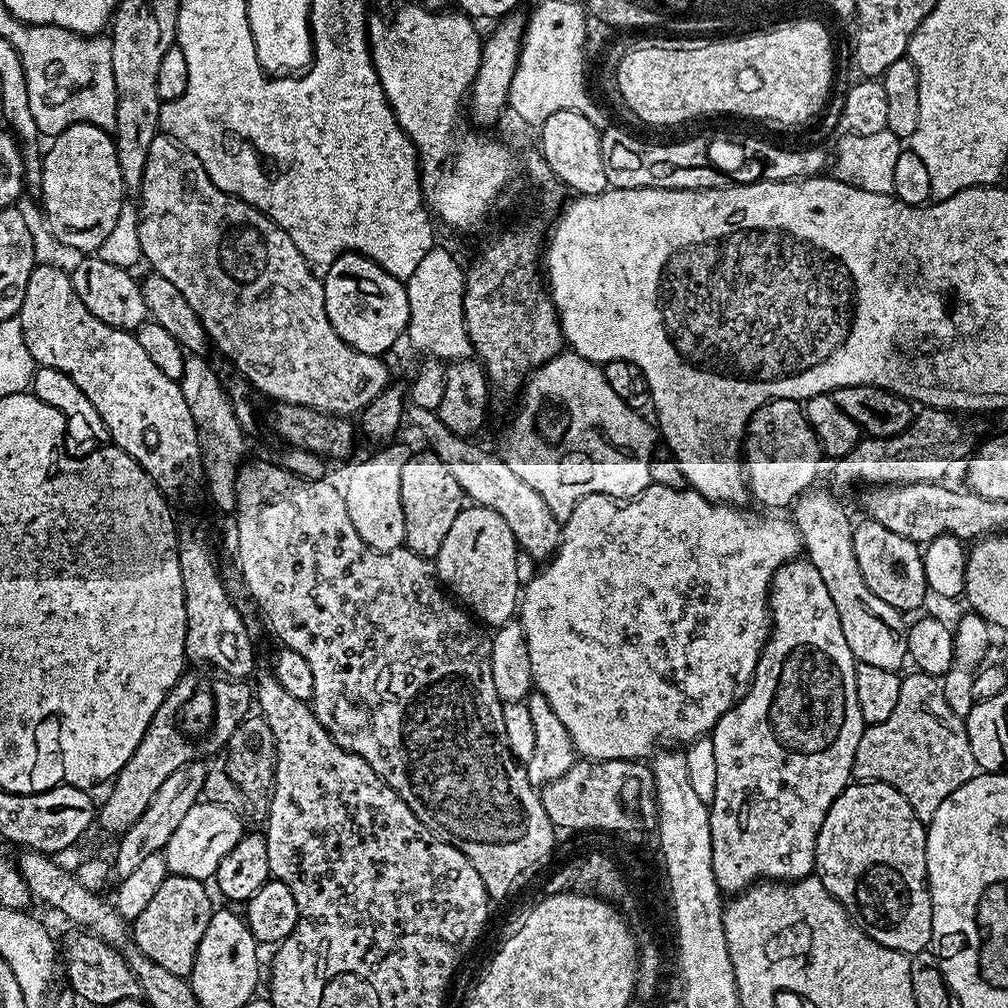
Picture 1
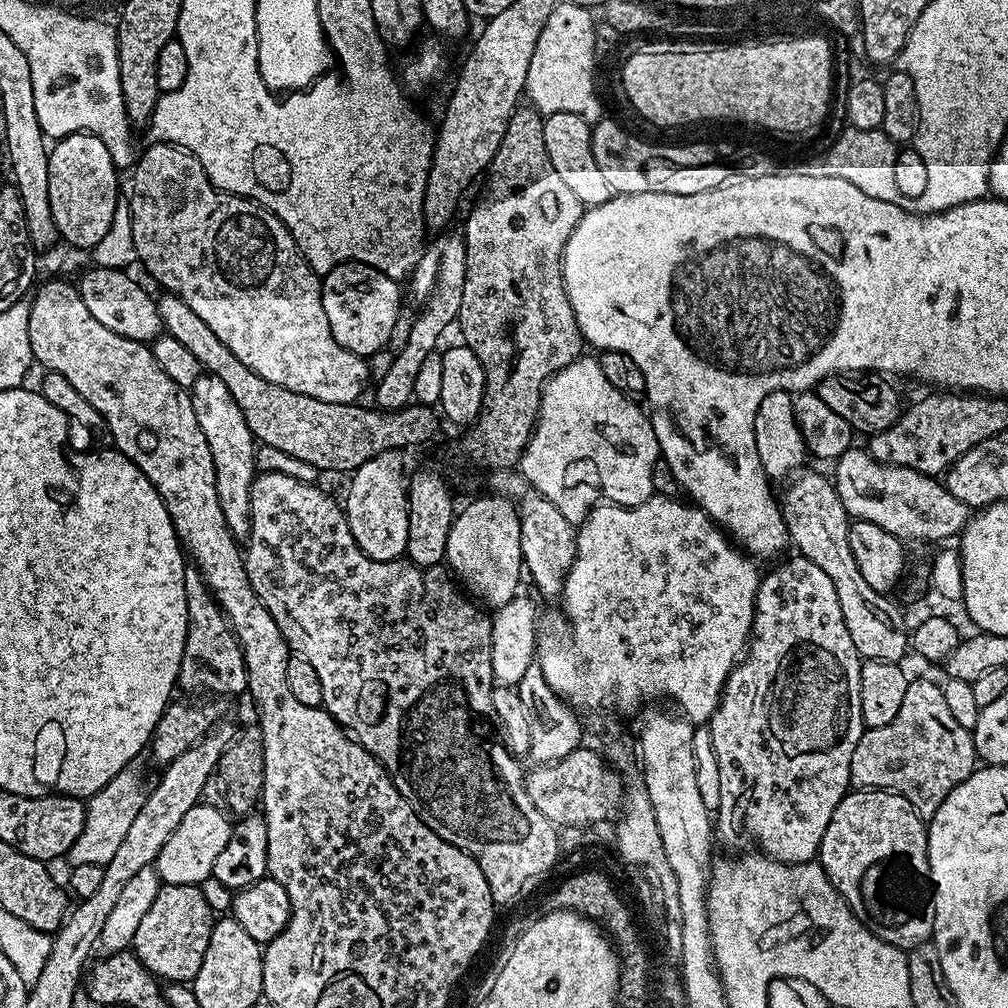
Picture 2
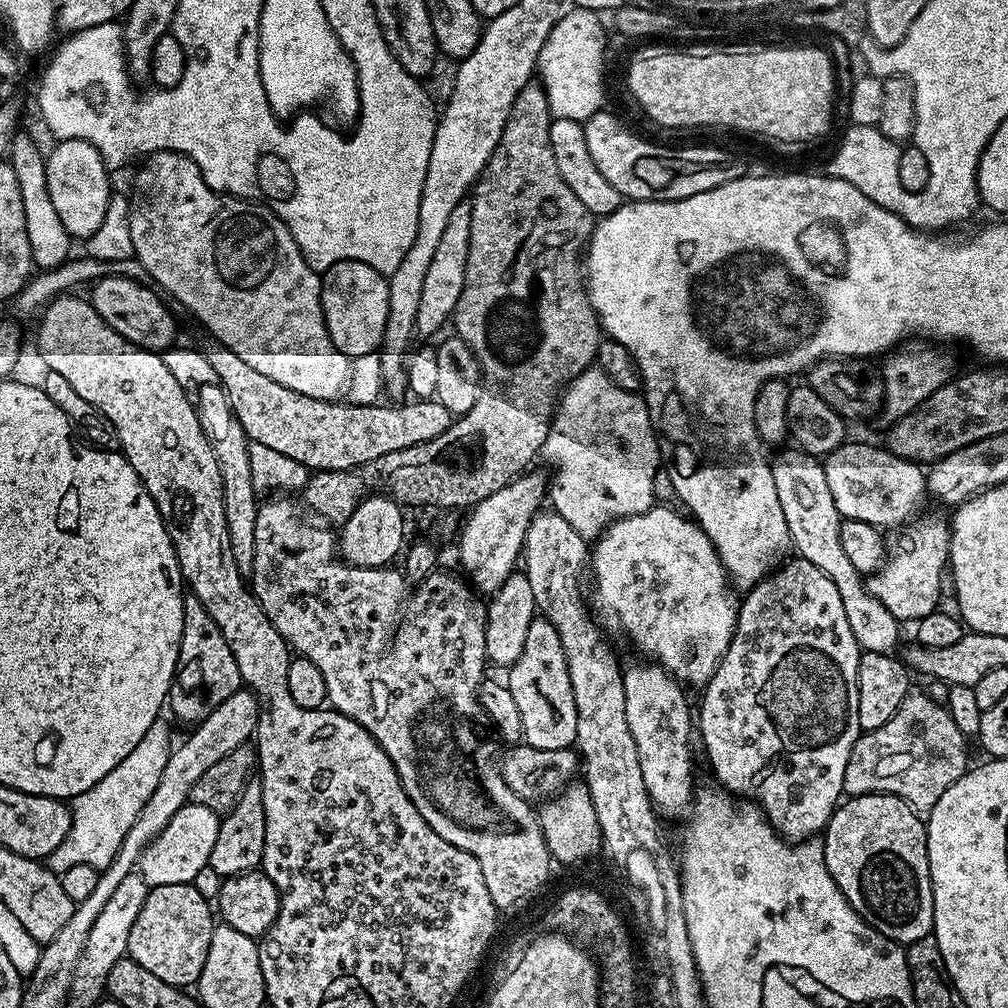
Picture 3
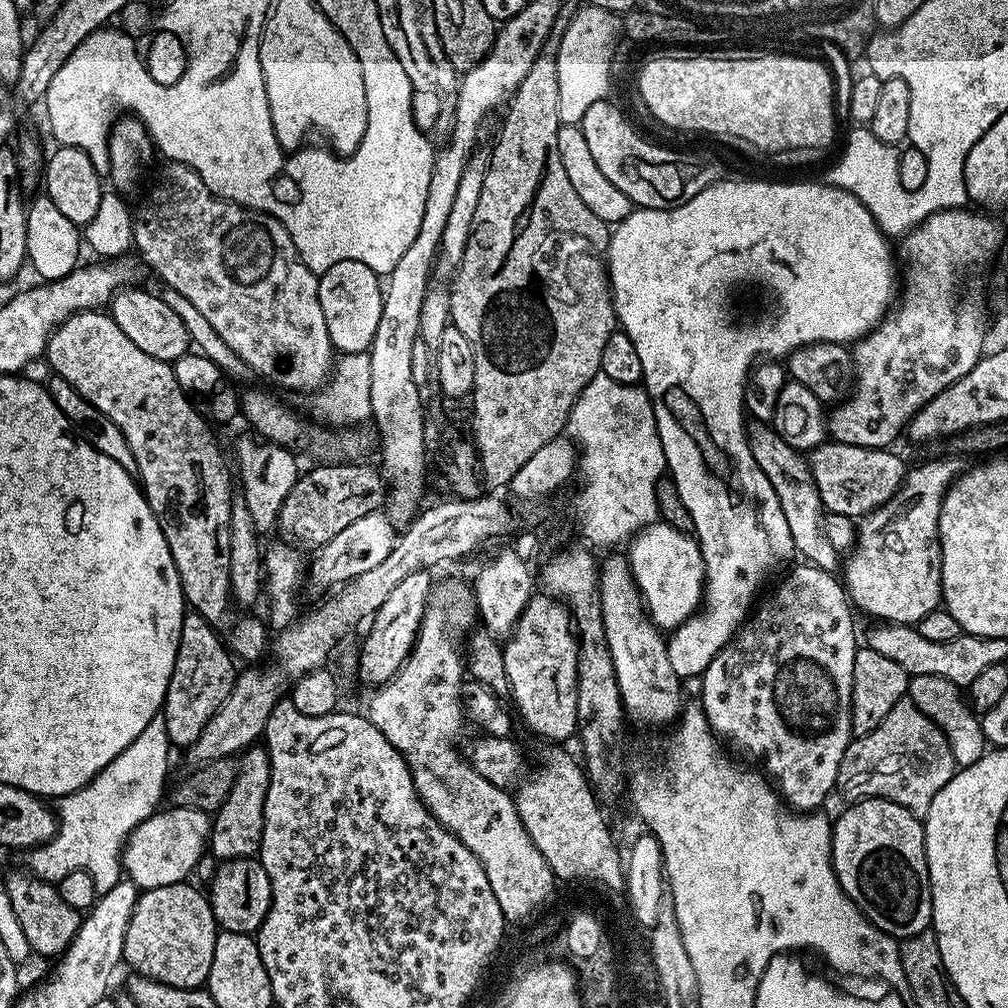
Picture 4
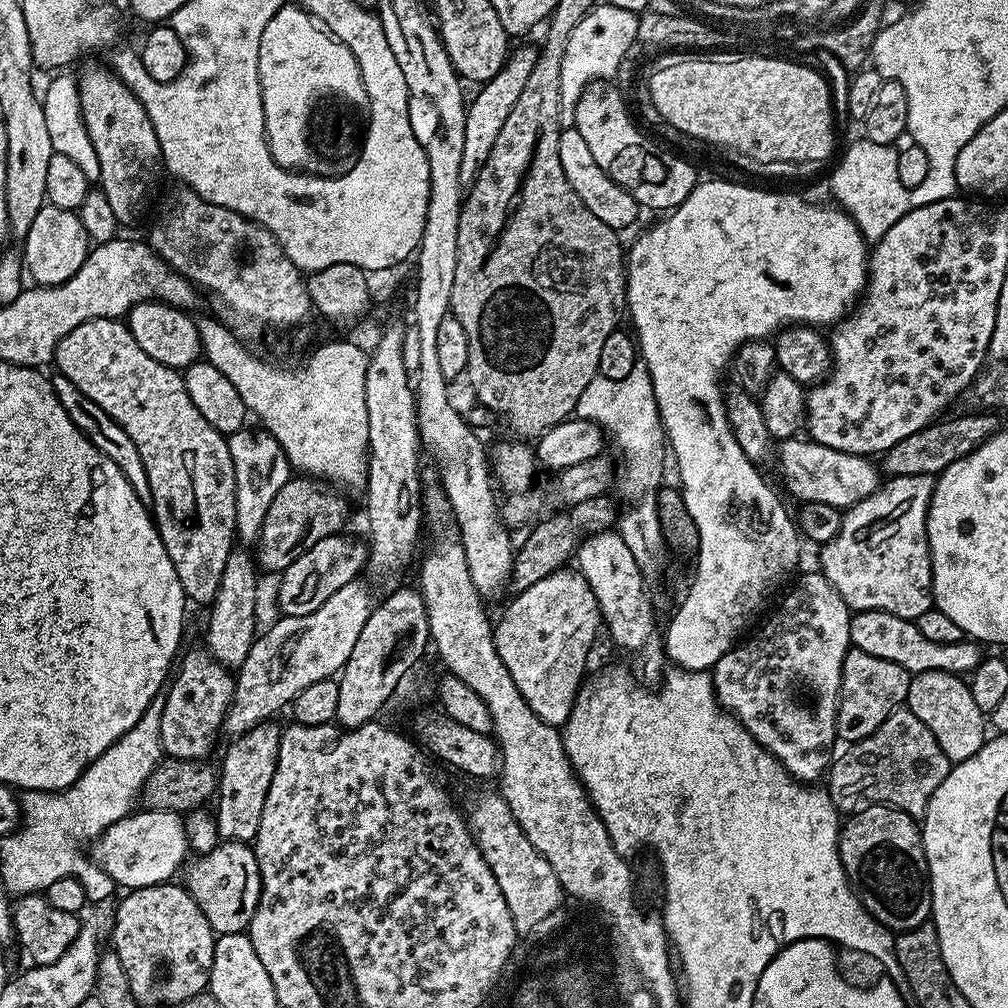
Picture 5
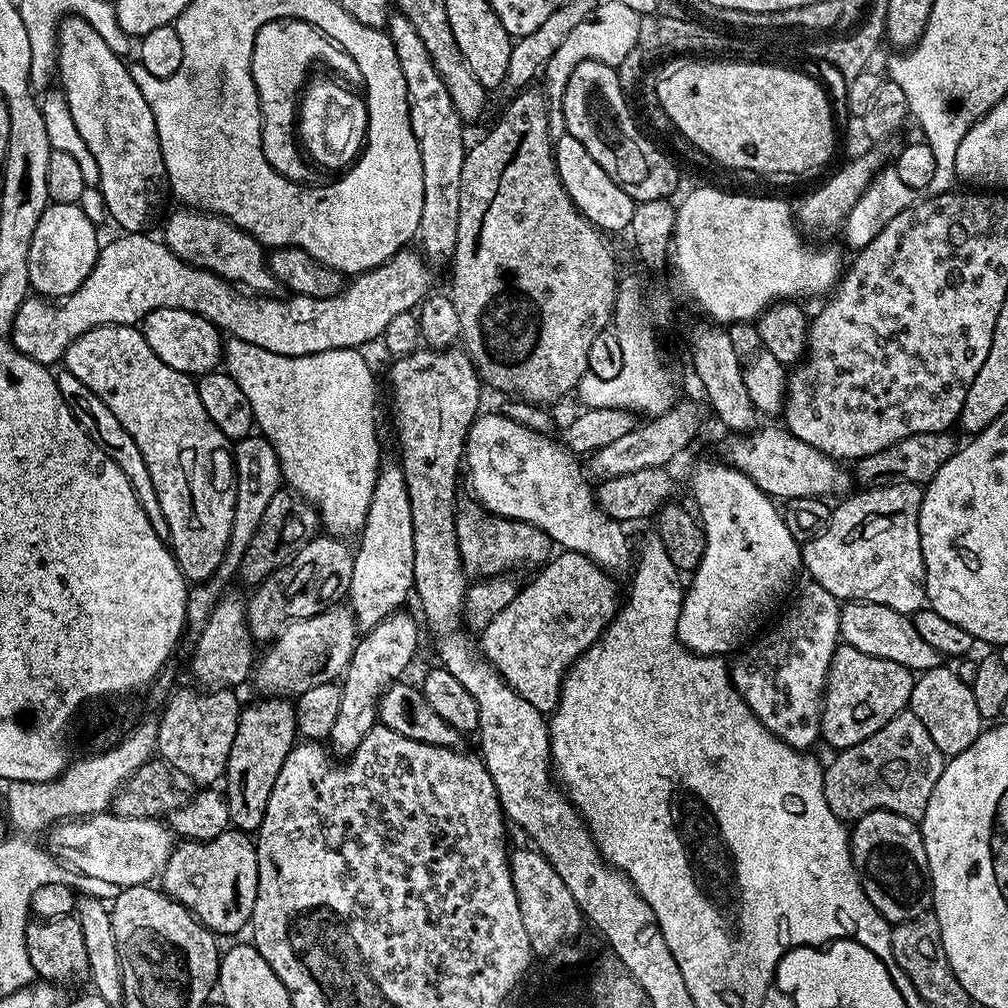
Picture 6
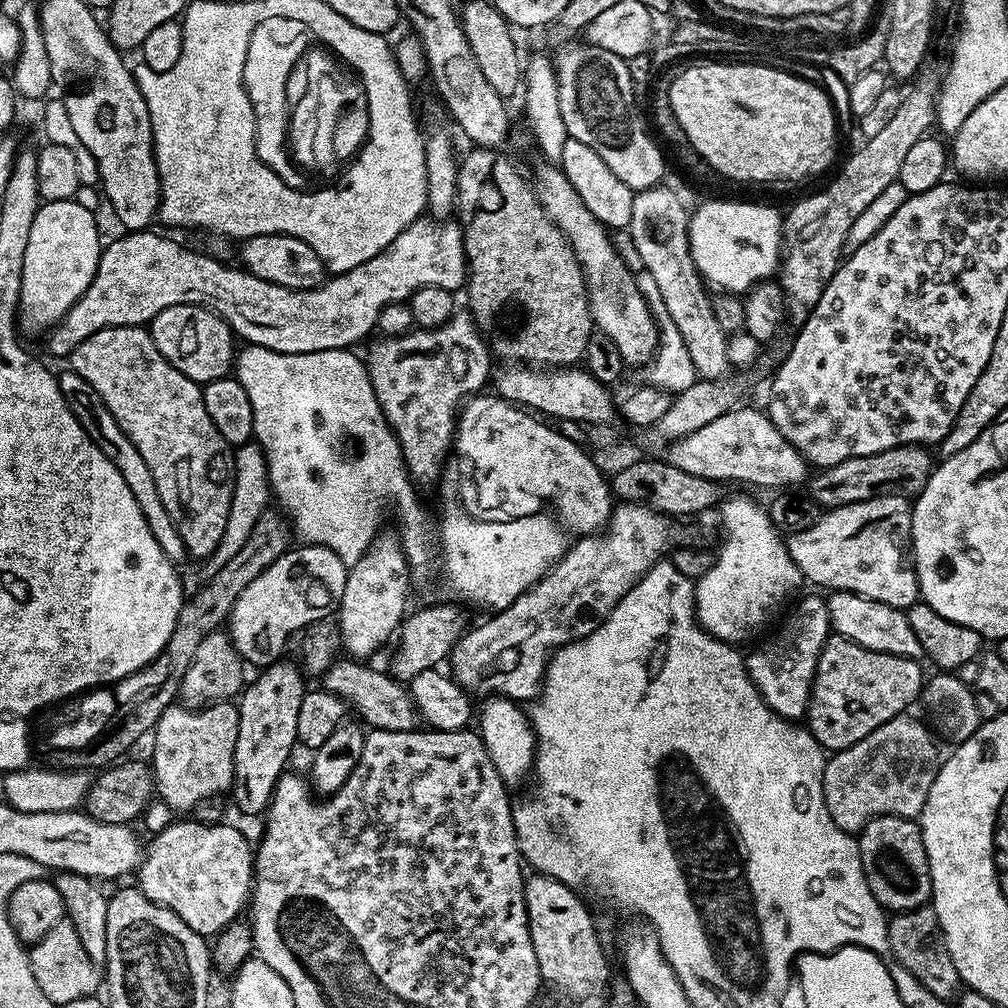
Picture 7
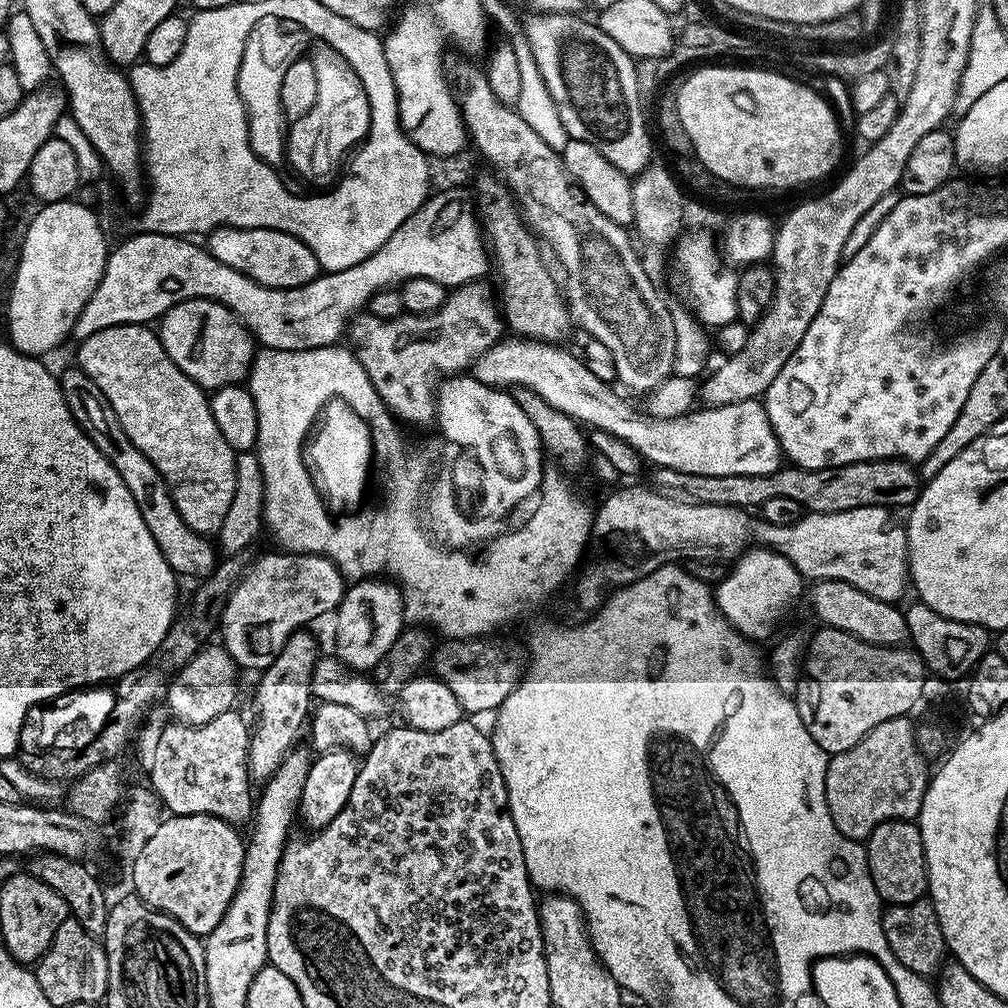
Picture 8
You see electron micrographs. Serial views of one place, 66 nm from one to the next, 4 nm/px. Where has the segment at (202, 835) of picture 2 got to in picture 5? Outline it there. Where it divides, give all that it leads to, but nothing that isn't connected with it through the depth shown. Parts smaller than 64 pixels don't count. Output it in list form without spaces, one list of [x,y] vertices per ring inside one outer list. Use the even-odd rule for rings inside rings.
[[[133,811],[101,833],[94,844],[94,860],[113,879],[114,884],[124,890],[169,883],[175,877],[172,875],[179,870],[180,863],[182,868],[184,855],[188,852],[188,832],[184,829],[184,820],[185,817],[178,812]]]

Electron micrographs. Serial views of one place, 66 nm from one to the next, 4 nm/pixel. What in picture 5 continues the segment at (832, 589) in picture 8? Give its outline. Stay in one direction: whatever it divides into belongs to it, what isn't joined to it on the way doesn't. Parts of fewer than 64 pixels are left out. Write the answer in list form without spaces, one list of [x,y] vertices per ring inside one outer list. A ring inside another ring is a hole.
[[[882,610],[855,613],[850,622],[850,638],[851,647],[862,650],[866,654],[874,654],[874,658],[894,662],[910,674],[928,670],[968,674],[973,668],[978,667],[982,659],[981,645],[971,639],[965,638],[949,644],[934,642],[931,638],[923,636],[915,620],[898,618],[898,614],[890,614]]]

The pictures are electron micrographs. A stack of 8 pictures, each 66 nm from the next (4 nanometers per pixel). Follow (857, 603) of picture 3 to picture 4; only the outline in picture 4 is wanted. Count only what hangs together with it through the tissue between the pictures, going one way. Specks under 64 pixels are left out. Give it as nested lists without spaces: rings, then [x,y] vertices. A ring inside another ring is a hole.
[[[752,422],[748,424],[748,441],[754,454],[754,460],[758,466],[762,466],[762,474],[770,478],[770,486],[774,486],[774,494],[778,494],[778,502],[782,502],[782,514],[786,514],[786,522],[790,525],[790,538],[794,538],[794,546],[799,555],[804,555],[803,559],[807,563],[814,564],[818,568],[824,568],[830,573],[835,573],[838,568],[838,553],[834,545],[826,538],[824,533],[824,517],[826,509],[823,501],[820,500],[818,486],[812,477],[809,468],[809,461],[805,453],[799,452],[790,442],[786,442],[776,433],[775,427],[768,422]]]

